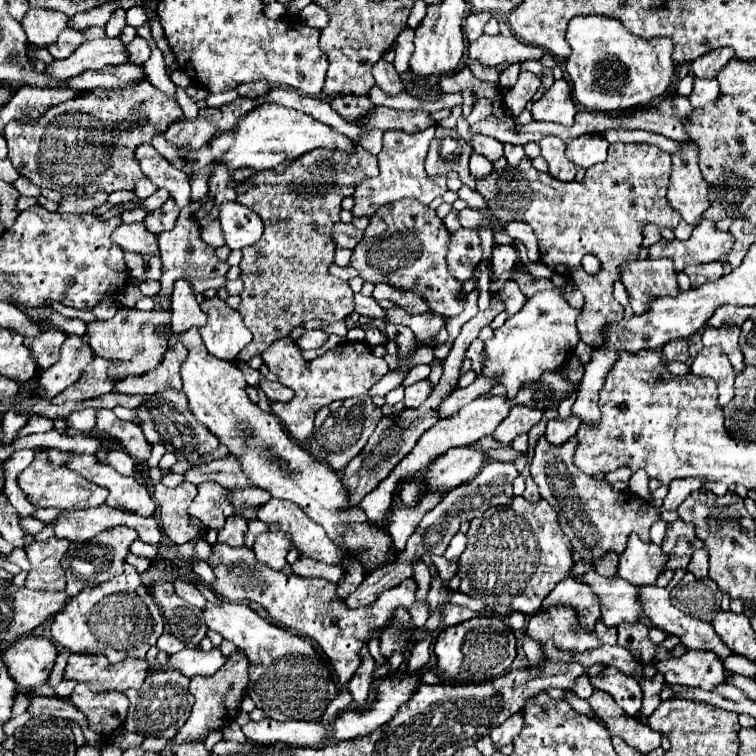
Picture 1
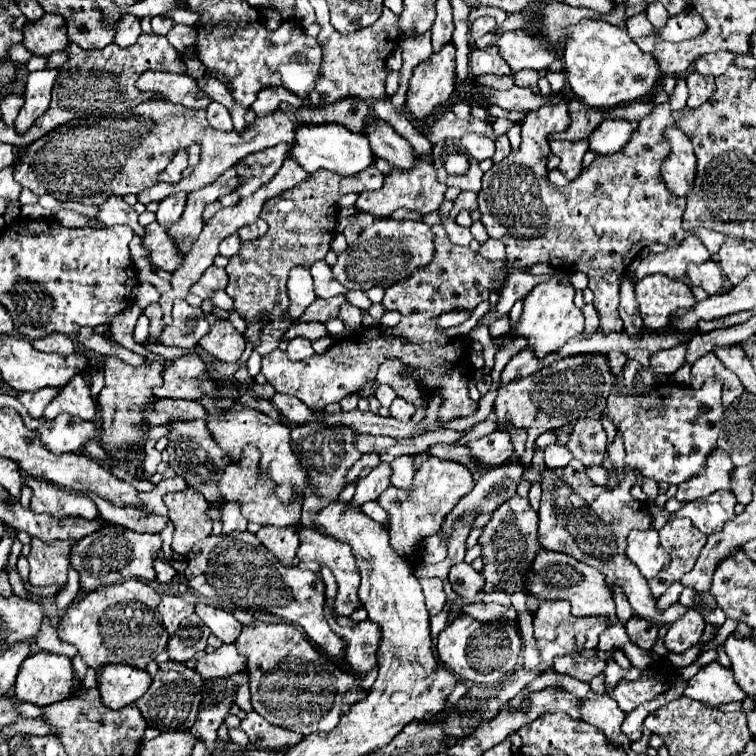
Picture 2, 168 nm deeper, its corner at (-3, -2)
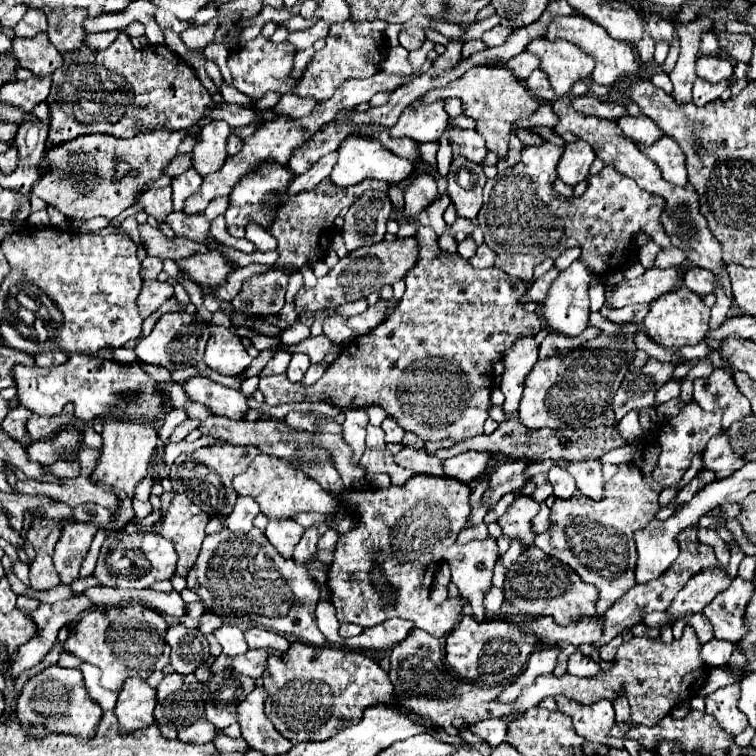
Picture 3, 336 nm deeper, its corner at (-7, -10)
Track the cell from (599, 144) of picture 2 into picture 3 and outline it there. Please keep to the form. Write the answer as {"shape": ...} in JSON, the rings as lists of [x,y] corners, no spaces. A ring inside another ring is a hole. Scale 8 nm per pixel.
{"shape":[[[646,115],[622,117],[622,119],[618,119],[618,125],[628,139],[642,143],[642,145],[652,145],[656,139],[664,137],[664,131]]]}

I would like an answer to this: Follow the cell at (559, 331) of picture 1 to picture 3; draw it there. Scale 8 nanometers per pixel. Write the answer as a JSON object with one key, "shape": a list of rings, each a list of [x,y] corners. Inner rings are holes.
{"shape":[[[574,261],[568,269],[564,269],[558,279],[552,283],[546,301],[540,305],[540,311],[544,311],[544,321],[550,329],[556,333],[576,337],[588,327],[588,315],[590,315],[590,299],[588,299],[588,289],[590,289],[592,273],[582,261]]]}

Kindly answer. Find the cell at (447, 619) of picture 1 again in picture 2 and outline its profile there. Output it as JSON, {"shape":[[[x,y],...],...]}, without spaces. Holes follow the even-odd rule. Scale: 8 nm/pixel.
{"shape":[[[468,603],[462,607],[462,615],[468,615],[476,621],[496,621],[496,619],[502,619],[506,617],[508,621],[514,621],[518,617],[516,609],[508,609],[508,607],[502,607],[502,605],[496,605],[496,603]]]}

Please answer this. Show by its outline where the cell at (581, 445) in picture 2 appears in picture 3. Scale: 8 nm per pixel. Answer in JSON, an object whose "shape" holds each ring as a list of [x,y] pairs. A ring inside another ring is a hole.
{"shape":[[[582,461],[582,463],[570,463],[568,473],[576,481],[576,489],[590,499],[600,499],[604,491],[604,479],[602,479],[602,465],[600,461]]]}

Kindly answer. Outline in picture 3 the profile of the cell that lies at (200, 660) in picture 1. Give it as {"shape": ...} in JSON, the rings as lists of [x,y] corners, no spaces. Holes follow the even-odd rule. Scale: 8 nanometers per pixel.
{"shape":[[[250,649],[244,655],[238,655],[238,657],[220,655],[212,665],[212,673],[222,671],[224,667],[232,667],[232,669],[244,673],[244,675],[250,675],[252,679],[258,679],[266,671],[266,665],[268,665],[266,661],[268,661],[270,655],[282,657],[282,653],[274,651],[274,649]]]}

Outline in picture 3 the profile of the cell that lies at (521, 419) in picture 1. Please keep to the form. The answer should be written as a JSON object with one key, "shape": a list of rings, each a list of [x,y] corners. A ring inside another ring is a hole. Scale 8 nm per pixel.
{"shape":[[[466,451],[466,453],[460,453],[456,457],[442,461],[444,477],[470,485],[492,465],[492,461],[494,457],[486,451]]]}

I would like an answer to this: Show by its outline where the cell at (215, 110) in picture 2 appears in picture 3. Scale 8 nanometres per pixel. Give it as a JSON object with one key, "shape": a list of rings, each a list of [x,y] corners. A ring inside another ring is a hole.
{"shape":[[[212,121],[202,129],[200,141],[196,141],[192,149],[192,167],[200,177],[210,175],[224,165],[228,135],[230,127],[224,121]]]}

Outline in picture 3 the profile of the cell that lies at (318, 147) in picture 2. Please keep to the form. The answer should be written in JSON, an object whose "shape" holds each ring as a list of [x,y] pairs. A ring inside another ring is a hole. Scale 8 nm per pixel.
{"shape":[[[360,137],[360,139],[346,139],[340,145],[338,163],[336,163],[330,177],[340,187],[350,187],[350,185],[356,185],[364,179],[380,179],[380,181],[386,181],[388,185],[400,185],[402,181],[410,179],[412,173],[414,173],[414,163],[412,161],[394,155],[390,149],[380,145],[380,141],[376,141],[376,139]]]}

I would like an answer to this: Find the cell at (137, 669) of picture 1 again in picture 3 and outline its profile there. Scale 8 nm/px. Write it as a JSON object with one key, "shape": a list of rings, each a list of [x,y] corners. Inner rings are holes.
{"shape":[[[132,677],[124,683],[118,703],[116,717],[120,721],[120,735],[134,733],[146,729],[156,723],[154,707],[156,707],[156,689],[152,689],[146,681]]]}

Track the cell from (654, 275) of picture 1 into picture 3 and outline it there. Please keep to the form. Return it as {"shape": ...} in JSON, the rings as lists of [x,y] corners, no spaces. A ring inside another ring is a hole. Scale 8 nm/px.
{"shape":[[[682,287],[664,293],[660,299],[650,303],[650,313],[644,319],[644,327],[652,341],[656,341],[662,347],[678,351],[684,345],[698,345],[706,337],[708,319],[710,319],[710,309],[702,303],[702,299],[696,293]]]}

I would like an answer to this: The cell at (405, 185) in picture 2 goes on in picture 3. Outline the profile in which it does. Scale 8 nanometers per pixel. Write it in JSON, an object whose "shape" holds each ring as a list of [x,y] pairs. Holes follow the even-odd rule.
{"shape":[[[438,197],[436,203],[432,203],[432,207],[426,207],[420,215],[416,215],[416,225],[428,225],[434,229],[434,233],[440,237],[446,231],[446,223],[442,219],[444,209],[450,205],[448,197]]]}

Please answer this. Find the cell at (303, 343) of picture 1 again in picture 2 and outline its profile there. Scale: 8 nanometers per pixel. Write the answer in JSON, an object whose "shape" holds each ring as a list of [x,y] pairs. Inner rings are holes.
{"shape":[[[304,337],[292,339],[286,351],[288,351],[288,355],[290,355],[292,361],[302,361],[302,359],[306,359],[306,357],[310,357],[310,355],[314,353],[312,341],[308,341],[308,339],[304,339]]]}

